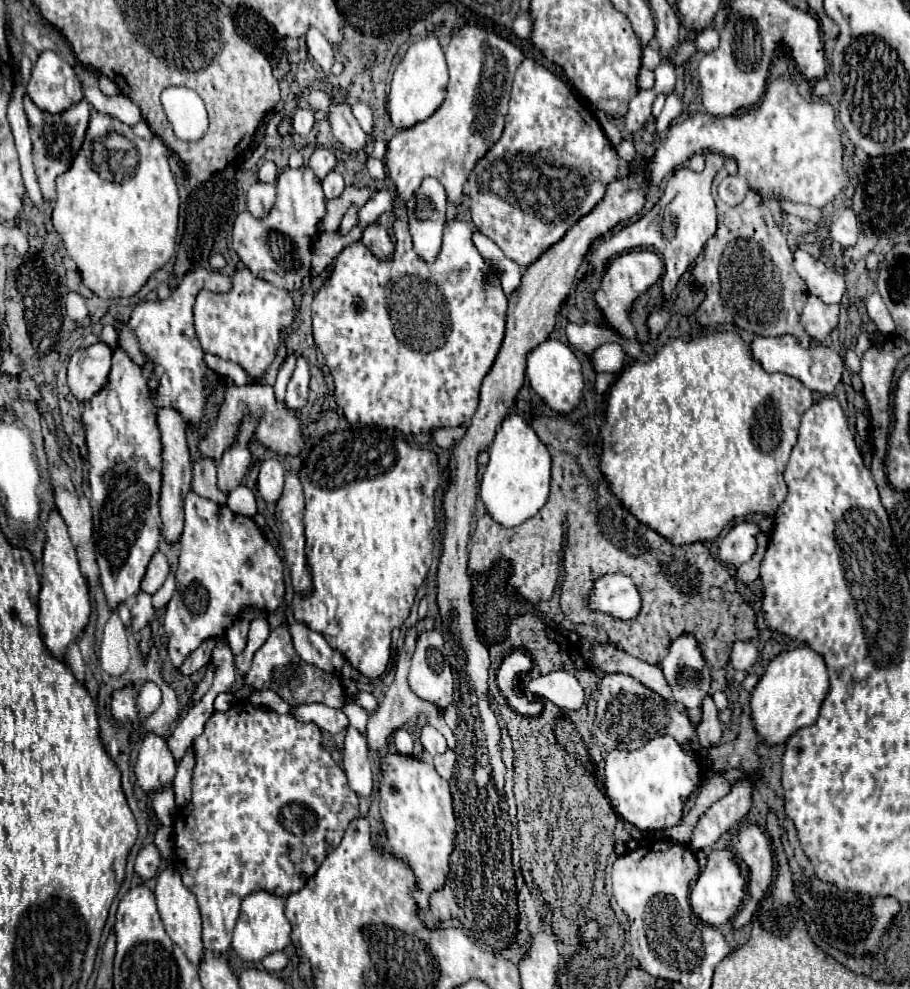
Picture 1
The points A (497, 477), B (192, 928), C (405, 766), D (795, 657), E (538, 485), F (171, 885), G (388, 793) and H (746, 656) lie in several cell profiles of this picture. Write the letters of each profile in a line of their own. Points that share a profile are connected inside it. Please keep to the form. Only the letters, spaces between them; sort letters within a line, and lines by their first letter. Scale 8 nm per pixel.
A E
B F
C G
D
H

